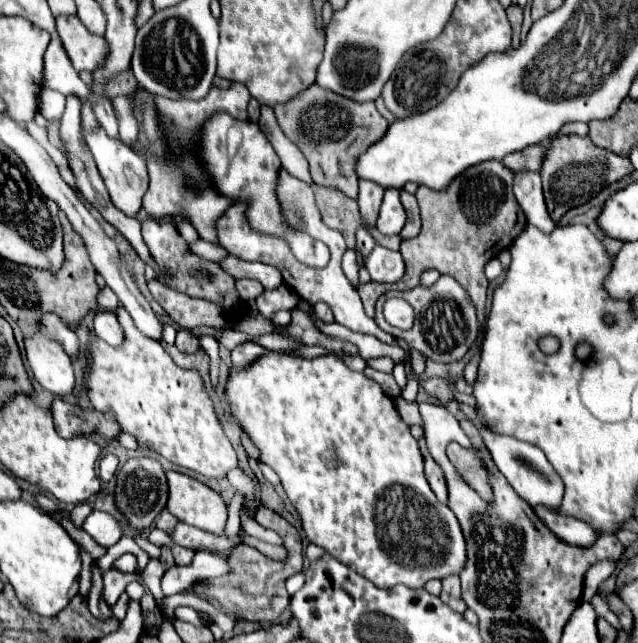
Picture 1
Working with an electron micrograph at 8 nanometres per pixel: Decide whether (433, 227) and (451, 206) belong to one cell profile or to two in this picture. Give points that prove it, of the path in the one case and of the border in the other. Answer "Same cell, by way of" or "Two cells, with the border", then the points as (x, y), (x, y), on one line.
Same cell, by way of (441, 216)

